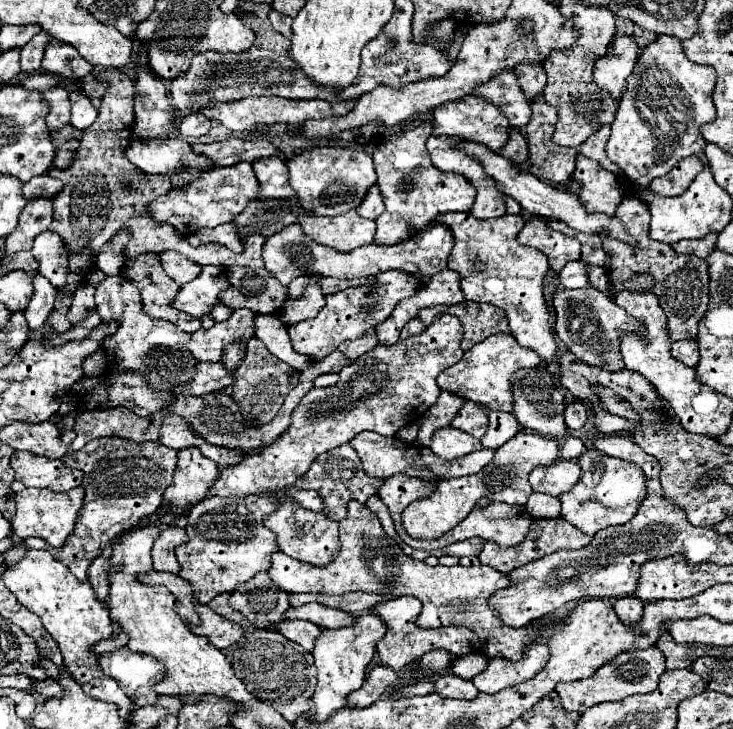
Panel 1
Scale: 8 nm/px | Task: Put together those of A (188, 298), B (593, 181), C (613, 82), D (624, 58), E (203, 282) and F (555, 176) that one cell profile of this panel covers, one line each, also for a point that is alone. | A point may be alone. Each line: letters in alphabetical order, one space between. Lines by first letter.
A E
B
C D
F

